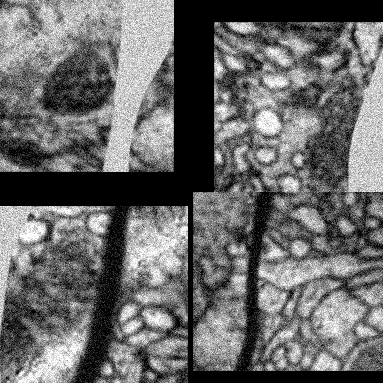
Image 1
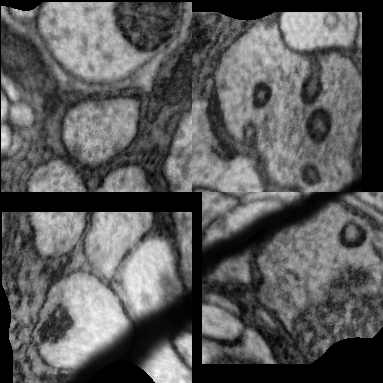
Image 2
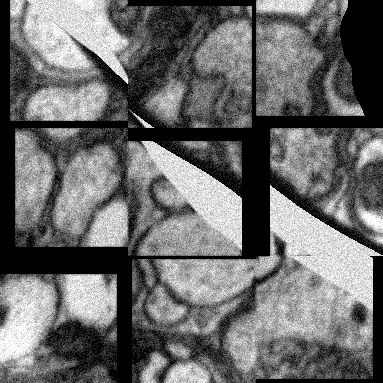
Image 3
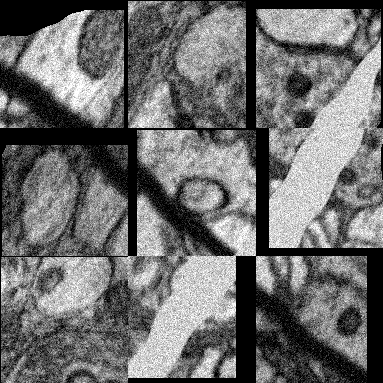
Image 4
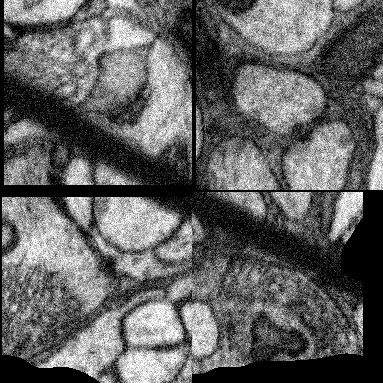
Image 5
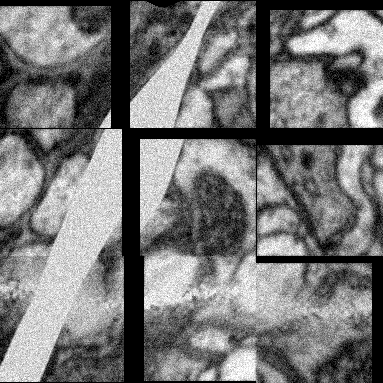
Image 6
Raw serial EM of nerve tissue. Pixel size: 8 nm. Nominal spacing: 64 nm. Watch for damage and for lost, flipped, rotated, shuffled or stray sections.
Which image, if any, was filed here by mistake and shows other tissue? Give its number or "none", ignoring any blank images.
1

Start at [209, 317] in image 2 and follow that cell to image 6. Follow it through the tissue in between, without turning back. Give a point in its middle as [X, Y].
[255, 374]

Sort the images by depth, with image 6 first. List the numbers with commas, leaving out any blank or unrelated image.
6, 5, 3, 4, 2

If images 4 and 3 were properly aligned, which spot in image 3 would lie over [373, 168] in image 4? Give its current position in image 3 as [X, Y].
[317, 152]

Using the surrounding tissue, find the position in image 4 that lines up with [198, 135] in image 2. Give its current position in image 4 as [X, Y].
[158, 122]

